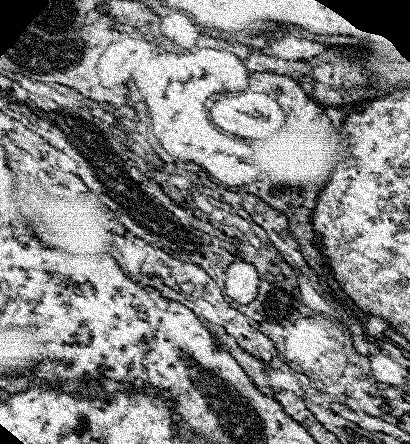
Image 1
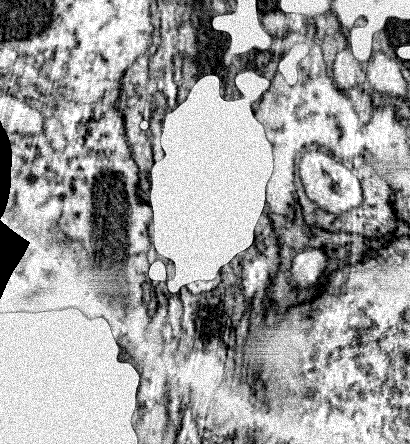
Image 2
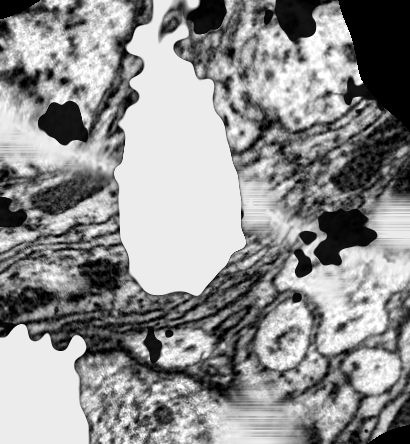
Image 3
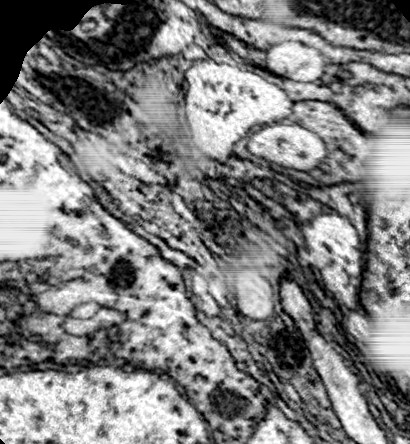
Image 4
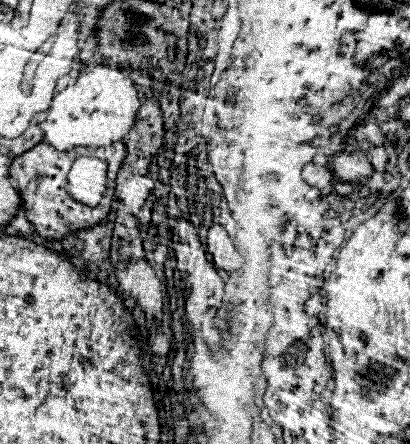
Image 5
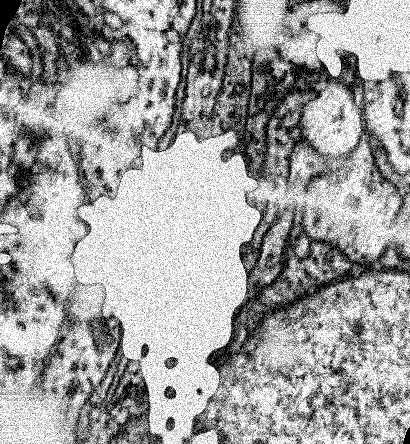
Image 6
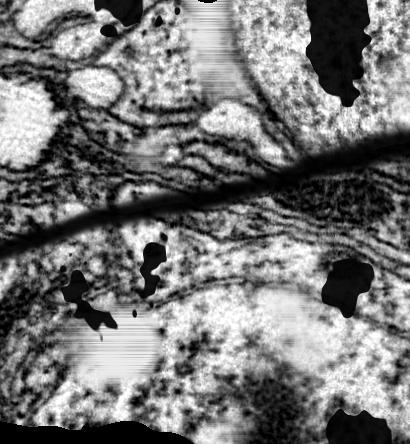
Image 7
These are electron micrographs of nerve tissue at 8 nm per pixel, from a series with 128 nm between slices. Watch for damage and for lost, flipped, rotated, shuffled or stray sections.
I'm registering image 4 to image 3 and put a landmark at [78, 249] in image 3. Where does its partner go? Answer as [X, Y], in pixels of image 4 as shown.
[271, 369]

